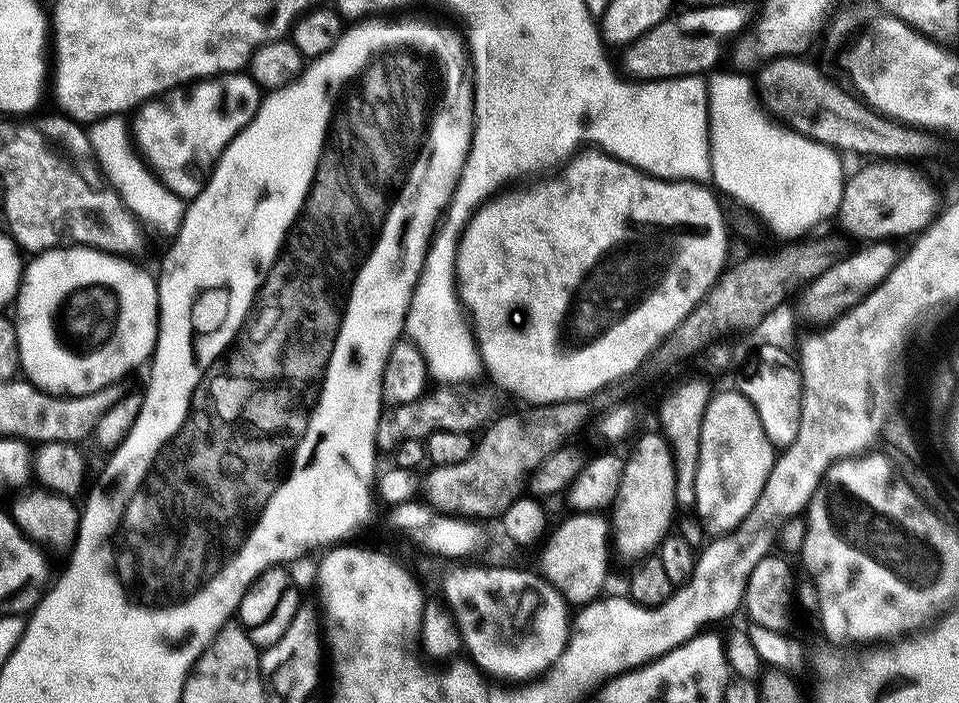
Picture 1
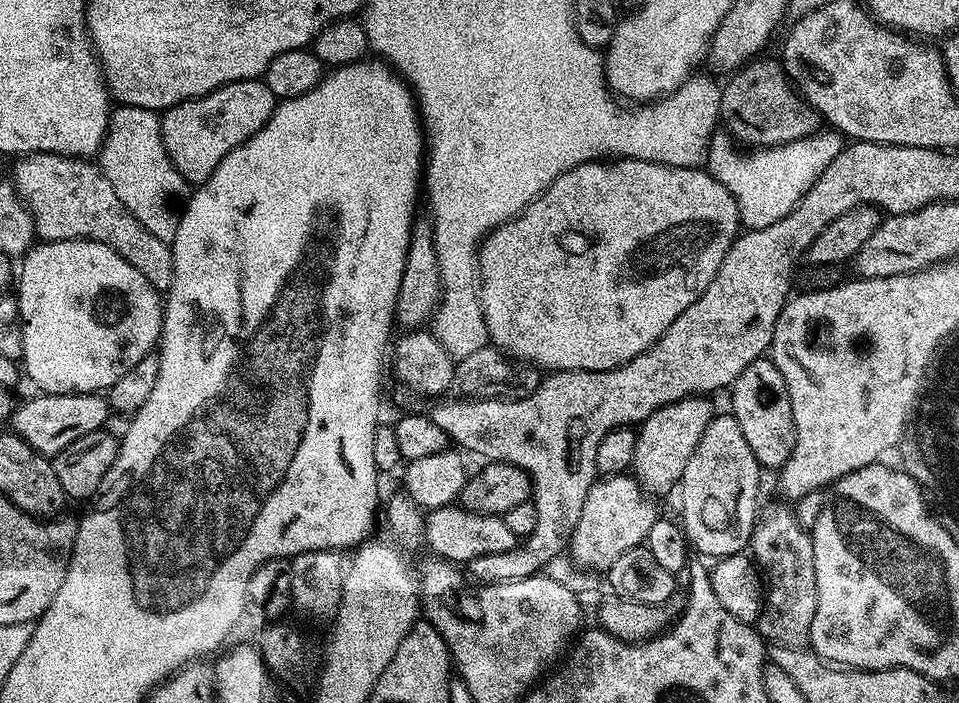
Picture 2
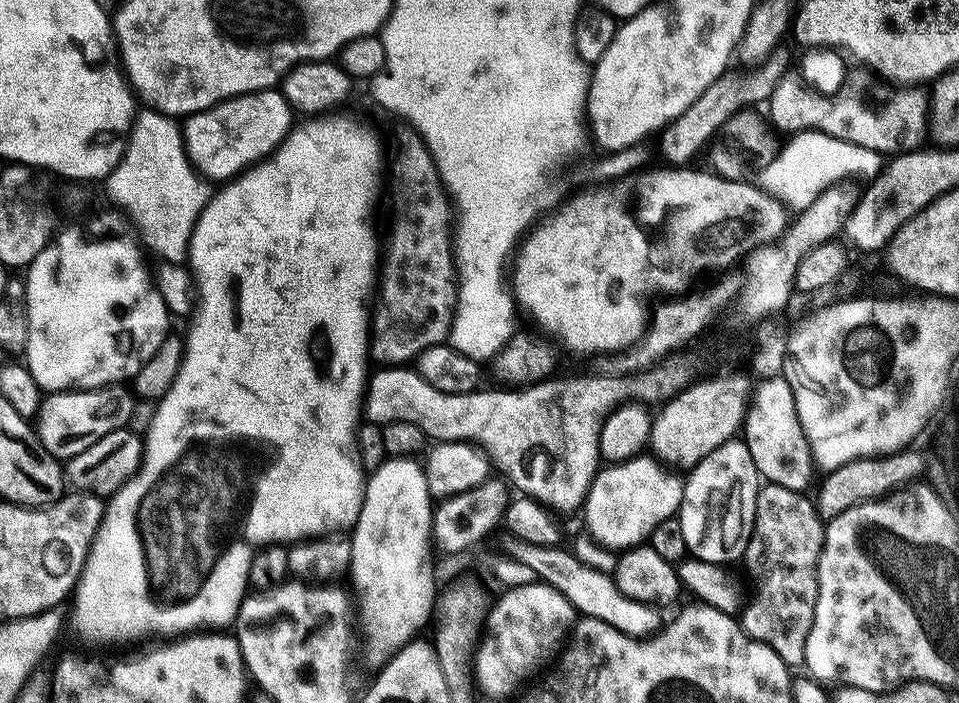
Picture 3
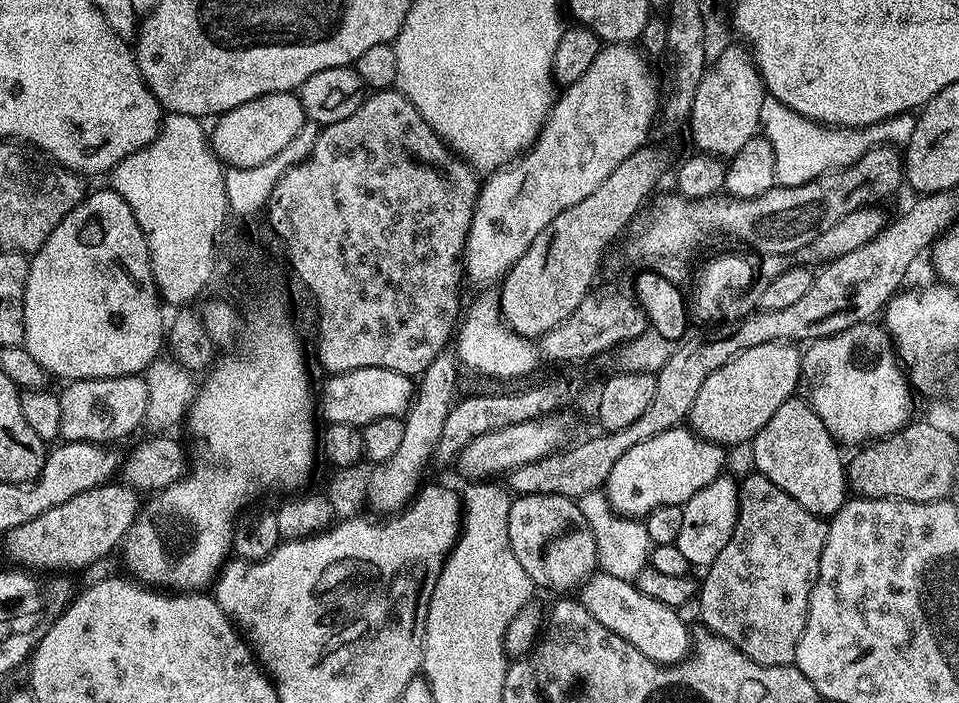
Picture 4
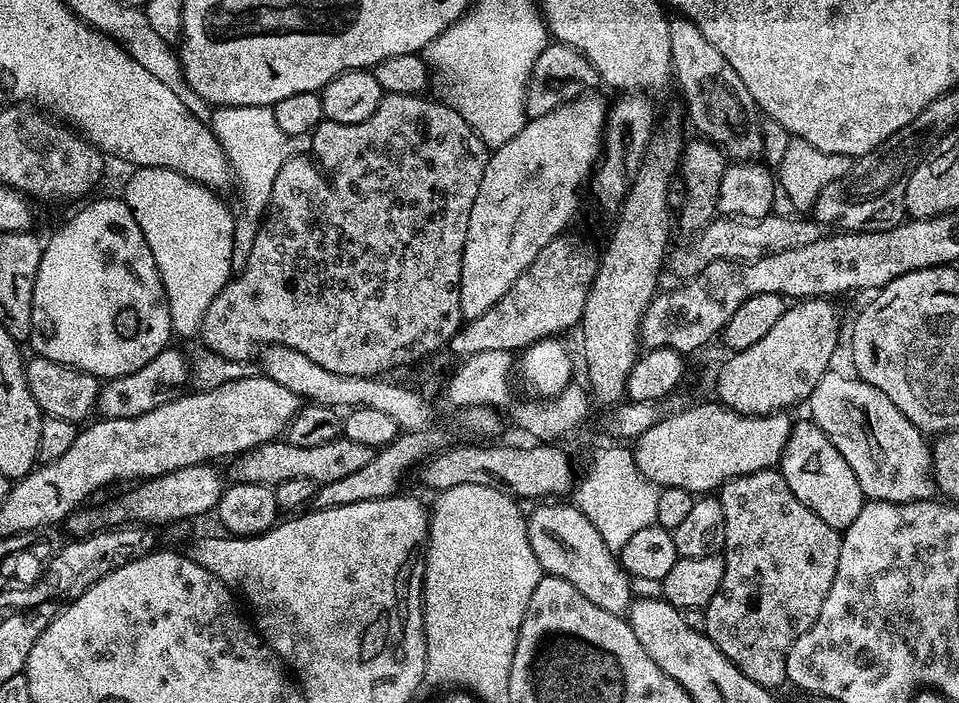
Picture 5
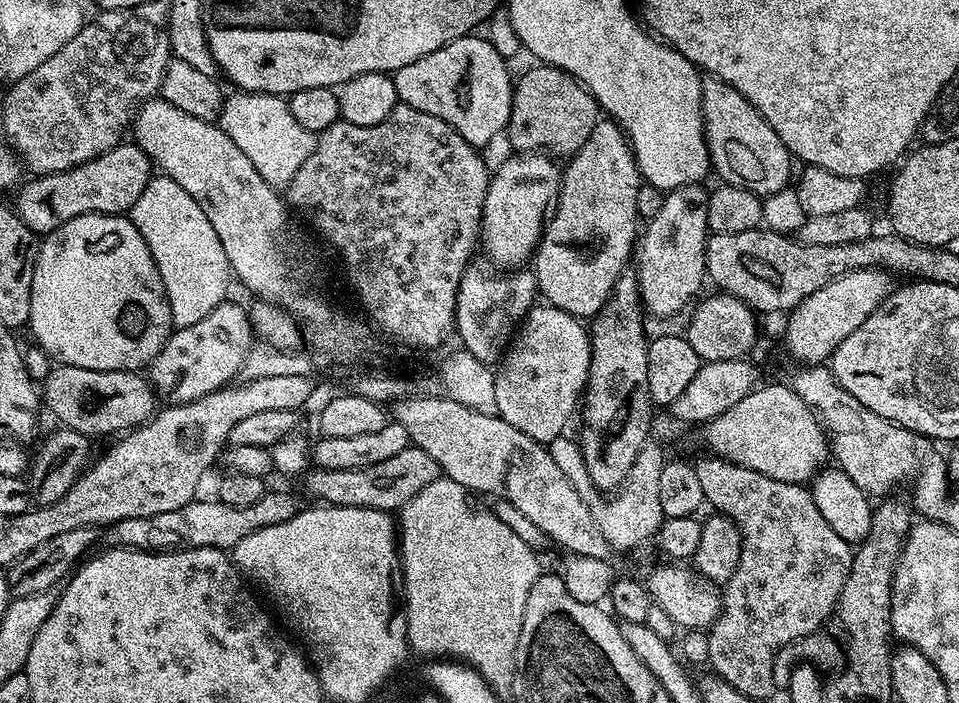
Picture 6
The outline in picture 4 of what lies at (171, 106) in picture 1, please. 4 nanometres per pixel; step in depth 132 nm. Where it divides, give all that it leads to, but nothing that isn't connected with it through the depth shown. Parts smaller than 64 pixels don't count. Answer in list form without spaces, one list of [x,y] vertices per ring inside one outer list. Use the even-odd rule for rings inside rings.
[[[275,92],[262,98],[254,98],[234,110],[224,113],[215,121],[216,129],[211,129],[212,151],[225,165],[233,168],[262,166],[270,162],[294,138],[305,131],[306,117],[299,95],[292,92]]]

